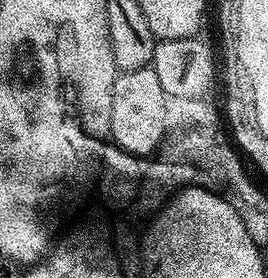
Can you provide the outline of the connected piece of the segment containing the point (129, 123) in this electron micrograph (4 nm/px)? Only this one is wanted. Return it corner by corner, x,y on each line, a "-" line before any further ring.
150,66
121,72
111,94
111,126
109,136
117,147
138,158
152,157
166,139
165,127
169,124
169,108
159,74

